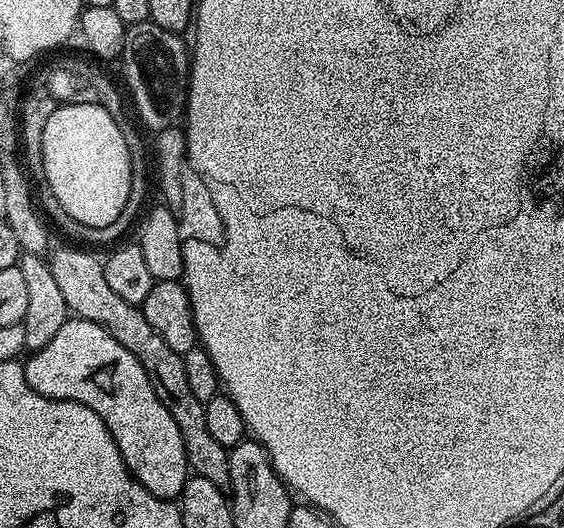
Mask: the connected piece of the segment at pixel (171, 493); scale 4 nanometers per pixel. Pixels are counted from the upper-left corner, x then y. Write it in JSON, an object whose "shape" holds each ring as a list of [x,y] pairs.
{"shape":[[[70,318],[47,346],[28,358],[23,371],[31,390],[52,400],[79,402],[95,410],[111,430],[111,438],[115,438],[133,479],[160,500],[176,501],[180,497],[191,475],[183,434],[179,434],[175,418],[167,414],[167,406],[151,390],[147,374],[131,350],[119,346],[103,326]]]}

